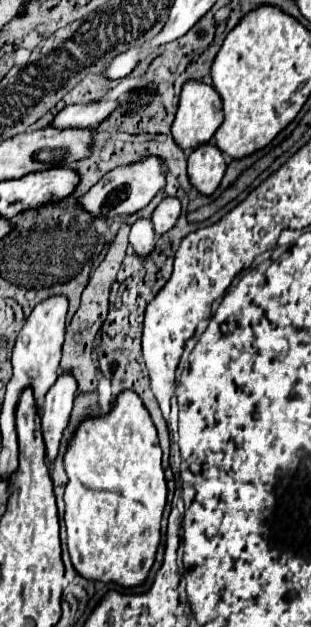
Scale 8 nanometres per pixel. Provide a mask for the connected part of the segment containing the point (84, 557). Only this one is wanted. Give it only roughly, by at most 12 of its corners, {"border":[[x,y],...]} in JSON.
{"border":[[131,390],[65,454],[73,568],[147,580],[167,486]]}

